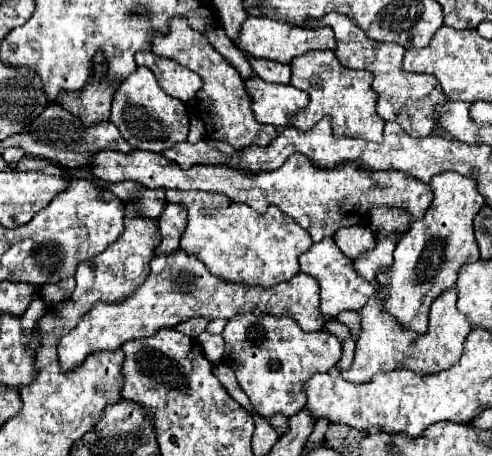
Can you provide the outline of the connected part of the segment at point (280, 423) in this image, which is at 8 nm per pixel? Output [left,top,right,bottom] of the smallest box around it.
[265,414,289,438]

